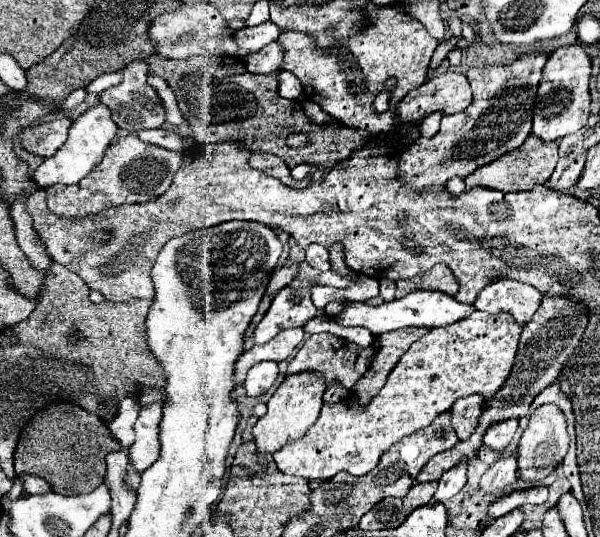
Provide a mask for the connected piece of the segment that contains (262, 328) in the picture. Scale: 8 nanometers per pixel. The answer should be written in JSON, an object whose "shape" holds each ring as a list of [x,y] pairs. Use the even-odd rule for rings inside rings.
{"shape":[[[297,277],[289,287],[275,295],[269,311],[253,333],[253,341],[255,345],[263,345],[283,329],[303,327],[315,315],[317,309],[311,301],[311,283]]]}

